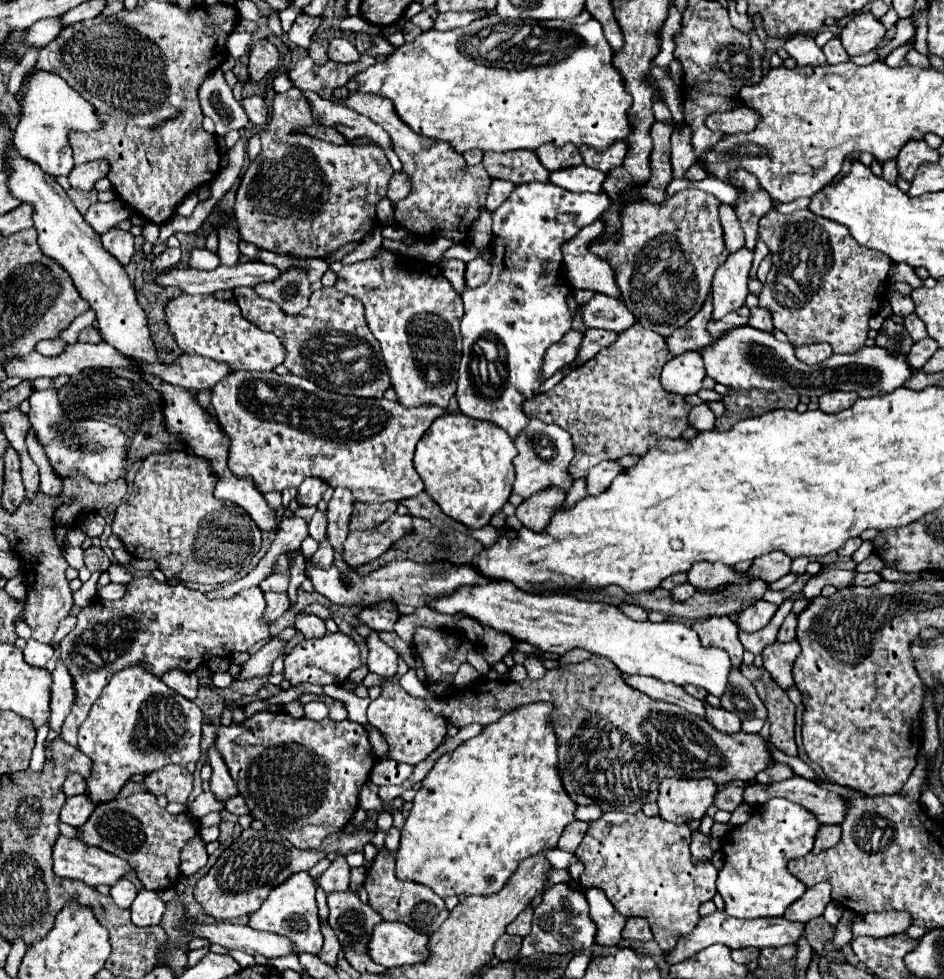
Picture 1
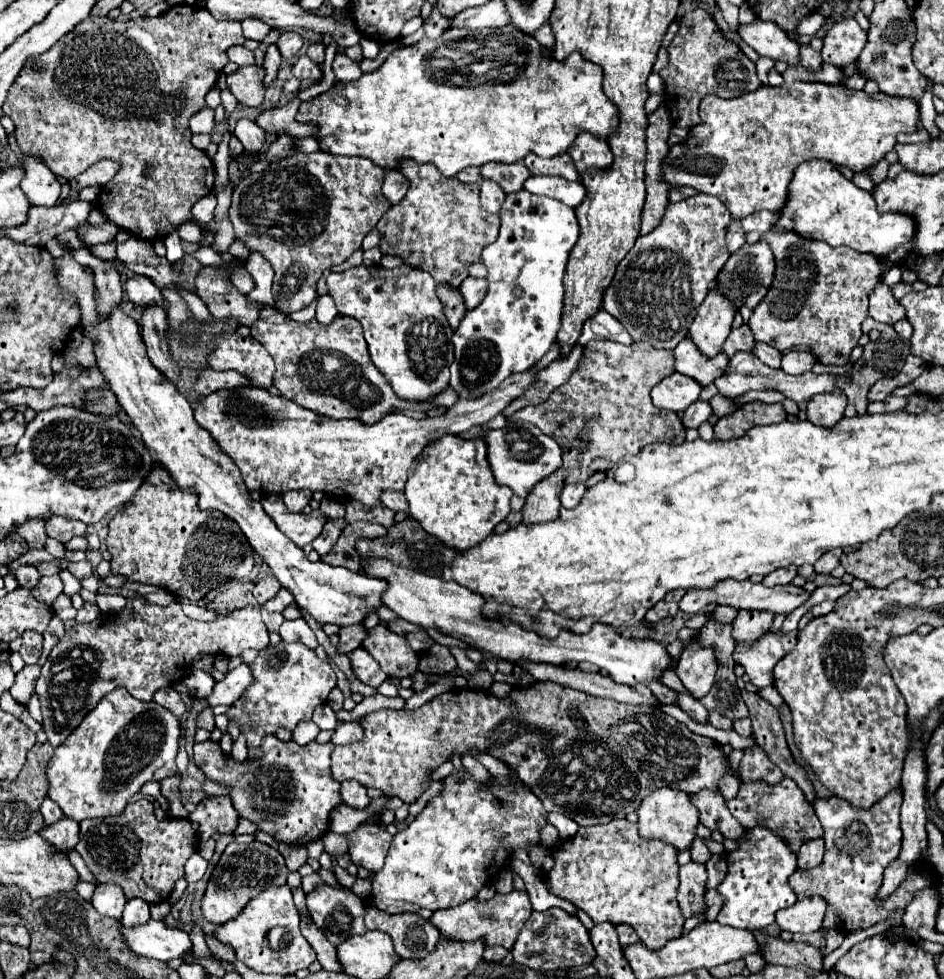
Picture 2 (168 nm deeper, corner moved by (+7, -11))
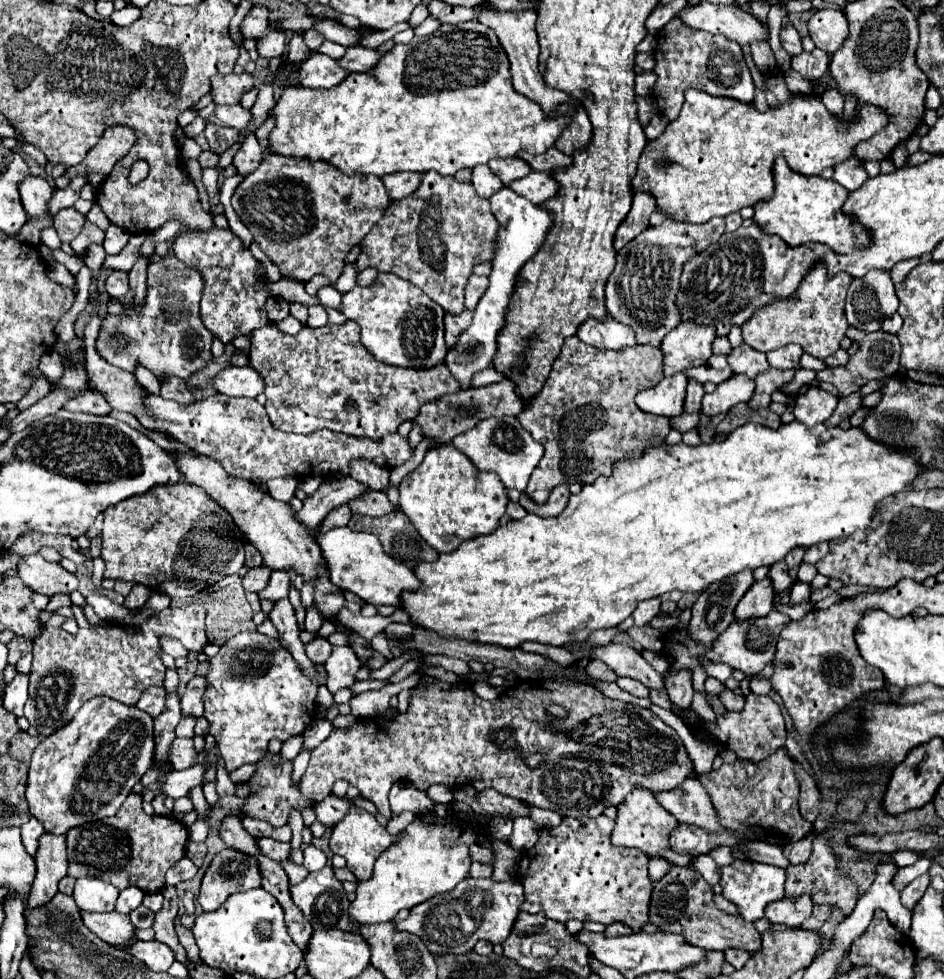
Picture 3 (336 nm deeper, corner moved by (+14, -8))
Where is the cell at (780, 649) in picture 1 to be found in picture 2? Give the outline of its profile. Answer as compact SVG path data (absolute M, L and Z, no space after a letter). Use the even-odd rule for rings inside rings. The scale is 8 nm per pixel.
M781 631L767 633L753 643L737 643L735 661L745 667L745 673L757 689L765 689L773 685L773 667L783 655L793 651L795 643L795 631L787 635Z

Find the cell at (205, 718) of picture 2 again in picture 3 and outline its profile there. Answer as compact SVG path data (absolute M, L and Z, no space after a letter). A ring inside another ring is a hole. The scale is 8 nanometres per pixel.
M182 718L176 726L176 736L178 738L194 738L194 724L196 724L196 718Z

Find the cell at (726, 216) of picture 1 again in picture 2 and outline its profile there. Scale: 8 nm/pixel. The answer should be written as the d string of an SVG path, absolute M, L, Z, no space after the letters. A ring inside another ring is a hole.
M733 221L733 223L727 227L727 249L729 249L729 253L735 253L735 251L739 251L743 245L745 245L745 231L743 231L743 227L739 225L739 221Z

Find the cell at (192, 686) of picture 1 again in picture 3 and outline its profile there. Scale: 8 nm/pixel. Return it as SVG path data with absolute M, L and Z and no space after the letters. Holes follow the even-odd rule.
M150 686L150 688L146 688L146 690L142 692L140 700L136 702L136 708L144 710L144 712L148 712L150 716L156 718L158 714L164 712L164 700L166 700L166 696L164 696L164 688Z

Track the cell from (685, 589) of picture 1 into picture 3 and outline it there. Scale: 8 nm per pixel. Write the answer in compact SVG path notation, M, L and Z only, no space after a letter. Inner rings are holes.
M660 598L640 602L640 604L636 606L636 612L632 614L634 626L646 626L658 612L660 612Z

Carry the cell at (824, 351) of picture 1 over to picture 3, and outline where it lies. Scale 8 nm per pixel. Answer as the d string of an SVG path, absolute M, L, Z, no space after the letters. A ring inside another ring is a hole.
M788 344L784 348L776 348L776 350L768 352L766 356L768 356L768 364L772 368L778 368L778 370L798 368L800 366L800 356L802 356L802 348L798 344Z

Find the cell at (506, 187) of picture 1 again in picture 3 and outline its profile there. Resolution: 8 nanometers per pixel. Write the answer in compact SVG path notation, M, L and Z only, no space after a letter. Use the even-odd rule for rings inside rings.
M482 164L482 166L476 166L474 168L474 174L472 174L472 186L476 188L476 194L482 196L482 198L490 198L494 192L498 192L504 184L500 182L500 178L496 178L488 164Z

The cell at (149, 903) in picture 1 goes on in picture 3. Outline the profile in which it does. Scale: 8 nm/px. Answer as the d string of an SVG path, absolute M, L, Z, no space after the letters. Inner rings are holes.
M128 886L128 888L122 890L120 896L118 896L116 912L130 914L132 910L136 910L136 908L142 904L142 898L144 898L144 892L140 892L140 888L136 888L136 886Z

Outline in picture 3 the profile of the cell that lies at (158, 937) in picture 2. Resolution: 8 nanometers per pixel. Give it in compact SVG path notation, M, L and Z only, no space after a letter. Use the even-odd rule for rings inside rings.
M82 912L84 926L100 936L108 944L120 944L128 948L128 940L132 936L134 926L130 924L130 918L120 912L106 912L106 914L94 914L94 912Z

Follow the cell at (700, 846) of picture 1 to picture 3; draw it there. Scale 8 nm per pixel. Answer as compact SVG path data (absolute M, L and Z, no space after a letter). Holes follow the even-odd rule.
M672 866L668 874L658 880L652 888L652 906L648 924L658 926L660 932L680 934L688 944L706 948L706 950L726 950L726 948L744 948L754 954L760 950L760 934L754 924L746 922L742 916L730 916L716 908L714 892L704 878L688 866Z

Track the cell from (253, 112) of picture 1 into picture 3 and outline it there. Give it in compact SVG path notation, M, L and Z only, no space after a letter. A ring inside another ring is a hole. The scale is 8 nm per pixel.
M248 134L246 136L246 140L244 140L244 144L242 144L242 148L238 150L238 154L234 156L234 168L236 168L236 174L240 174L240 176L248 176L248 174L252 174L258 166L260 166L260 162L262 162L262 150L260 150L260 144L258 144L258 140L256 140L256 136L254 134Z

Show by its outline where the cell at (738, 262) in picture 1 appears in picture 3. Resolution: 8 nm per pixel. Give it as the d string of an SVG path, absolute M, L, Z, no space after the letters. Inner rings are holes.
M690 322L678 324L660 346L664 354L664 376L706 364L712 356L714 338L714 326L696 326Z

